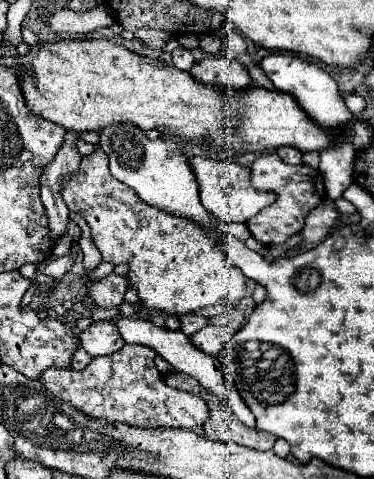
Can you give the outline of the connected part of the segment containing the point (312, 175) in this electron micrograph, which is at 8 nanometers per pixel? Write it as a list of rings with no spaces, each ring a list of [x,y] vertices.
[[[276,152],[258,156],[254,160],[254,164],[250,166],[250,170],[252,170],[254,188],[264,188],[264,190],[276,192],[276,202],[270,204],[268,208],[264,208],[262,212],[258,212],[252,220],[246,222],[246,226],[248,226],[250,234],[266,246],[284,244],[290,236],[298,234],[300,228],[304,228],[304,220],[306,220],[308,212],[312,208],[316,208],[316,204],[322,202],[322,198],[326,194],[322,174],[306,164],[288,166],[280,160],[280,156],[276,156]]]

